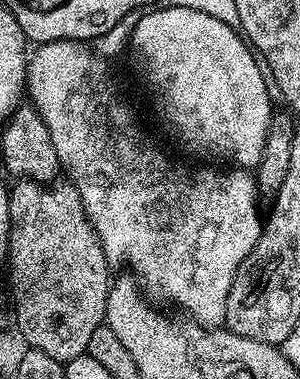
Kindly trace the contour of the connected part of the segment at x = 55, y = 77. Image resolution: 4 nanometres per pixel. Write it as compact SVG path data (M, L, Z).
M56 40L50 44L42 44L29 57L27 69L27 94L31 100L32 107L47 122L47 130L51 134L51 143L55 146L55 154L59 154L59 162L64 175L79 190L79 198L85 207L87 218L93 224L95 234L103 246L105 256L110 265L130 264L132 271L139 277L140 283L150 293L162 296L173 304L178 304L196 323L204 328L215 328L224 325L225 311L227 310L227 294L231 294L231 286L237 277L239 266L251 254L251 250L259 242L263 227L263 212L257 209L257 192L259 196L259 185L252 171L238 168L236 166L226 167L226 172L220 172L217 168L188 168L185 164L176 164L168 160L157 148L149 148L149 140L145 137L143 129L137 125L137 116L129 109L129 104L116 92L109 88L109 68L104 59L98 56L96 51L88 43L80 40Z

